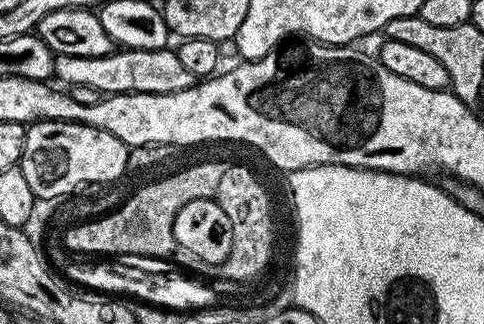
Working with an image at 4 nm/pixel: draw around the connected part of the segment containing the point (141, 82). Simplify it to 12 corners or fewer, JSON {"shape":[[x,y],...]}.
{"shape":[[175,50],[55,57],[66,86],[172,93],[196,84]]}

